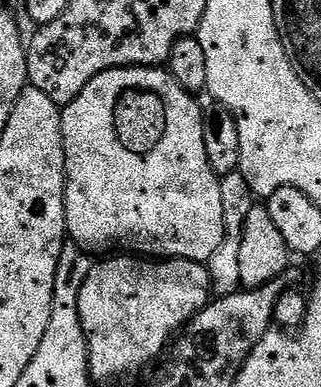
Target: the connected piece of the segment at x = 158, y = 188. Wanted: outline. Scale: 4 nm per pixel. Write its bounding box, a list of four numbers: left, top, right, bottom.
[62,66,228,264]

